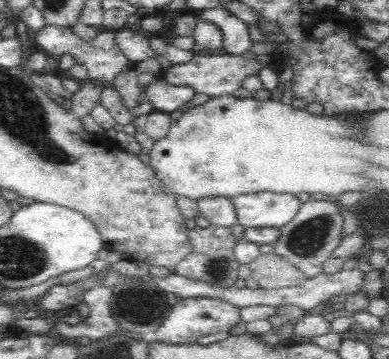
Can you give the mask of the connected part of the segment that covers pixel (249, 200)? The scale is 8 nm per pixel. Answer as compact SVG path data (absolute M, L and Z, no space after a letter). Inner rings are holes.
M255 192L231 198L237 224L243 228L283 228L297 214L302 203L292 194Z

